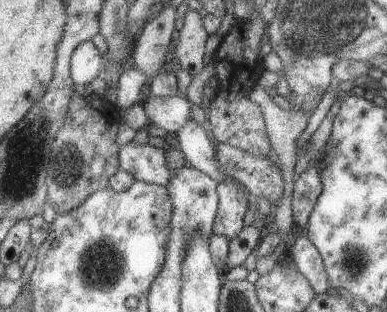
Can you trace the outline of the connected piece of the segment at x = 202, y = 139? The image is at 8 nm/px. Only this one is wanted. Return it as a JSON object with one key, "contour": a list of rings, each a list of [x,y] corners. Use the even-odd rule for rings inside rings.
{"contour":[[[188,120],[177,132],[178,143],[190,166],[198,168],[200,171],[213,177],[218,183],[222,180],[229,180],[223,176],[217,166],[215,158],[216,150],[214,144],[210,142],[208,135],[202,125],[195,120]]]}

